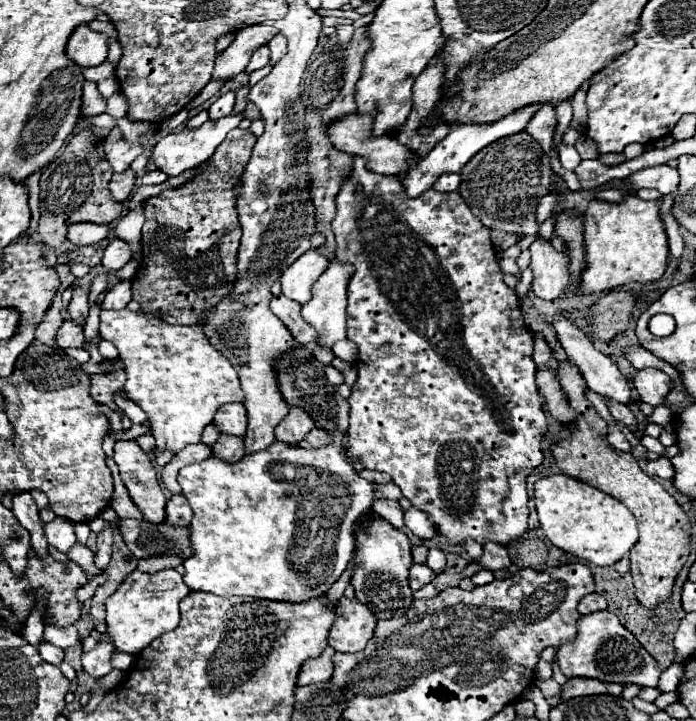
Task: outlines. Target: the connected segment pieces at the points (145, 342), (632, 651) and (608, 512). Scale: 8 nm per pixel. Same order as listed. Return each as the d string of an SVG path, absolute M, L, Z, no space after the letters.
M129 309L105 311L101 315L101 339L111 341L119 349L119 359L123 361L127 373L123 391L147 413L147 423L157 441L157 445L151 449L153 455L163 451L177 453L189 443L199 443L205 425L213 421L215 411L223 403L243 401L237 371L217 349L213 349L199 325L169 325L165 321L157 321L153 315L141 311L133 313Z
M597 611L583 615L577 621L575 641L567 641L557 649L555 661L565 677L591 677L611 683L637 683L641 687L657 687L661 669L657 661L643 649L643 645L619 623L611 611Z
M563 473L539 479L535 483L533 501L547 539L579 559L587 559L601 567L613 565L637 541L637 521L621 501Z

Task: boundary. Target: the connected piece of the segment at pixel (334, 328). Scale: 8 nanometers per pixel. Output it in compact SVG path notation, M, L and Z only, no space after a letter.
M337 259L329 261L329 269L319 277L313 287L313 299L303 305L303 319L315 327L317 345L323 349L333 349L333 345L341 339L347 339L347 281L353 275L349 265L341 265Z

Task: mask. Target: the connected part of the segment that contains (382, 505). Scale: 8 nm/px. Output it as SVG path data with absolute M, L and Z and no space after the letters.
M375 499L373 503L373 511L383 517L385 521L389 521L393 527L401 529L403 527L403 509L399 505L399 501L393 501L393 499Z

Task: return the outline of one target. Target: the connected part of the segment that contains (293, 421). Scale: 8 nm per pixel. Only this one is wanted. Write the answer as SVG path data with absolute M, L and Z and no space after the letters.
M291 407L287 417L277 425L275 437L285 443L299 443L315 427L311 415L303 407Z

